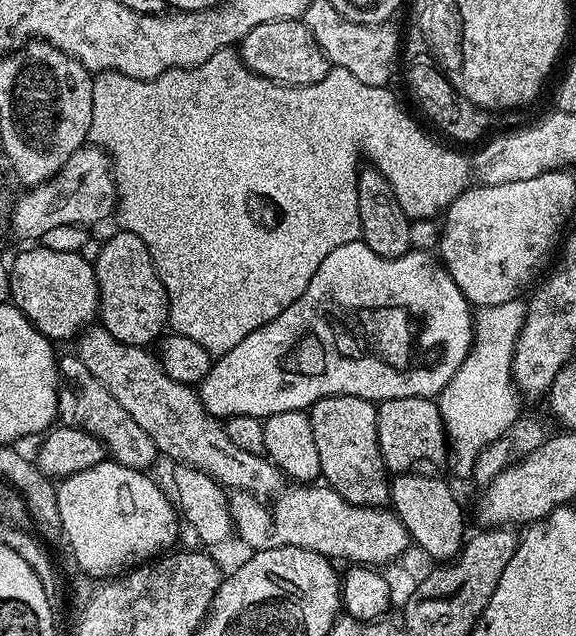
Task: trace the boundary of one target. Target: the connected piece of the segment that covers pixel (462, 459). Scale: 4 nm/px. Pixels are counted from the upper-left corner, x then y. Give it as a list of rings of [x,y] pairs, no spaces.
[[[520,300],[479,307],[474,314],[470,352],[438,396],[444,431],[448,433],[450,463],[460,478],[471,479],[481,452],[505,437],[521,417],[522,398],[512,380],[512,357],[524,323],[525,309],[525,303]]]

